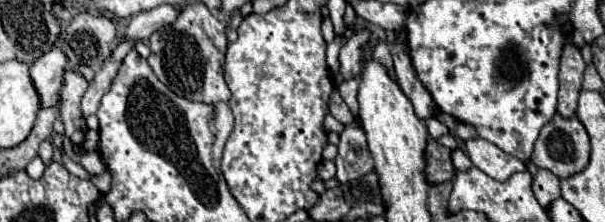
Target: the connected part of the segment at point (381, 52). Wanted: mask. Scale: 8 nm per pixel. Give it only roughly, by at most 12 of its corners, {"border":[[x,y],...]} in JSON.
{"border":[[385,42],[373,48],[373,58],[397,80],[393,56]]}

